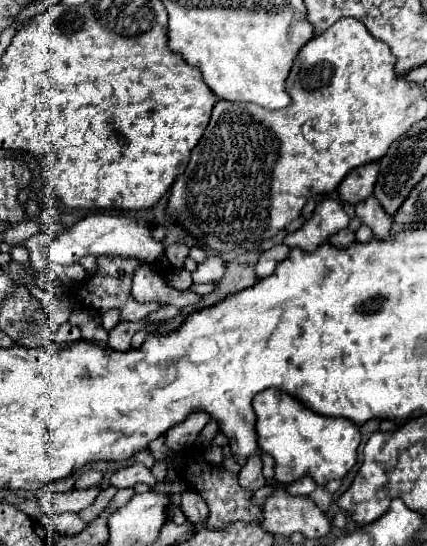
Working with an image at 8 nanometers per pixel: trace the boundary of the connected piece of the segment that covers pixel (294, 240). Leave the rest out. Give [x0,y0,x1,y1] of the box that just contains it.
[285,199,349,251]

